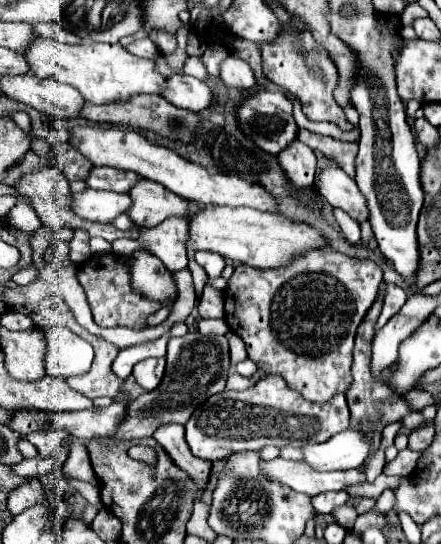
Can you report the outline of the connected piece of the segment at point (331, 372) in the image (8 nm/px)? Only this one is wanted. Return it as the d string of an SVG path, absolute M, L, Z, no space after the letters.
M333 249L305 251L303 255L297 255L285 267L275 267L275 269L255 269L255 267L249 267L249 265L235 265L235 271L233 271L233 275L231 275L231 279L227 281L227 287L225 287L225 313L227 313L225 321L229 323L229 327L237 335L241 335L241 339L247 345L249 357L257 363L259 369L263 369L269 375L283 375L283 379L287 379L289 387L297 389L309 401L327 401L335 393L345 393L347 387L351 385L351 351L353 351L355 331L357 331L359 323L363 321L365 313L369 311L369 307L373 305L373 301L377 299L381 283L383 283L383 273L381 273L379 265L375 265L373 261L367 261L367 259L347 257L347 255L343 255L339 251L333 251Z

